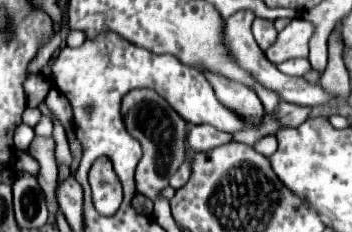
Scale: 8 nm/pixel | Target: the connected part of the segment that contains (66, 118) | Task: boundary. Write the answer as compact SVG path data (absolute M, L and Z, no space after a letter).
M55 88L49 90L49 96L51 96L51 100L47 100L47 104L49 104L51 112L57 114L57 118L59 118L61 124L63 124L63 128L65 128L67 132L71 132L71 130L73 130L73 110L71 110L69 100L67 100L59 90L55 90Z

